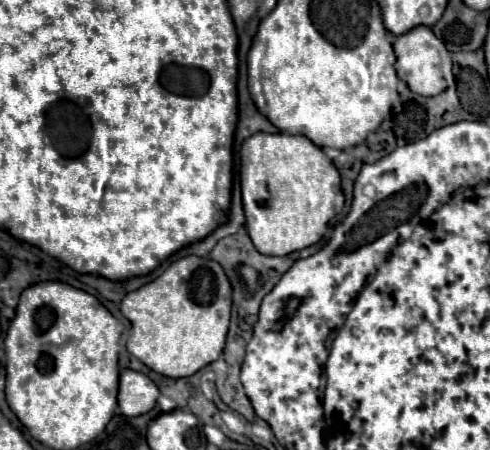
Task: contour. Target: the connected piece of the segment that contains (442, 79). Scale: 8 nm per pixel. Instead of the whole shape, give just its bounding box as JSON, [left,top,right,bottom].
[393,27,455,95]

